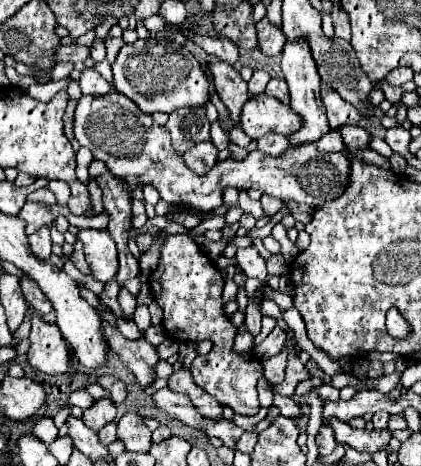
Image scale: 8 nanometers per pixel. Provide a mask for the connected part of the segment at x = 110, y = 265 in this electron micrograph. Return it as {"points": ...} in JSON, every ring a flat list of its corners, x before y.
{"points":[[81,228,77,240,83,244,83,252,95,274,95,280,107,282,117,274,117,248,107,230]]}

